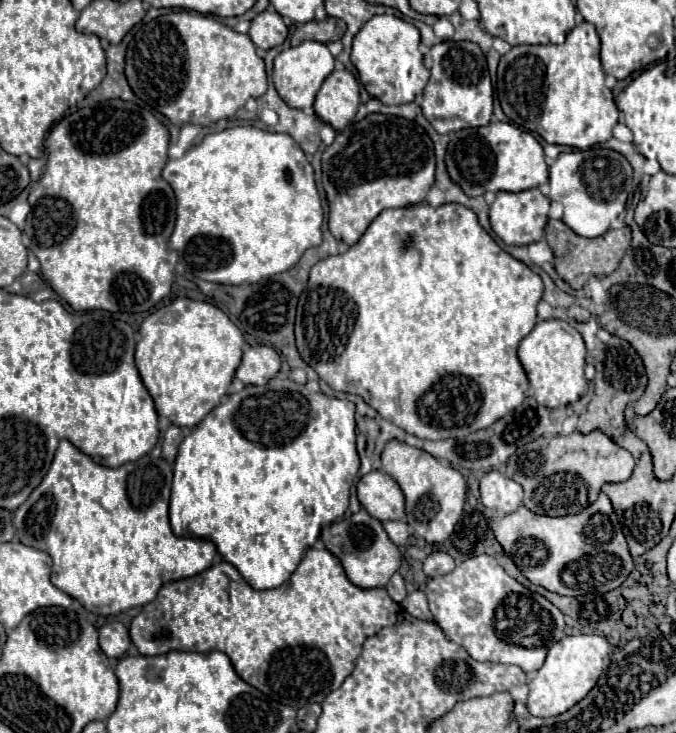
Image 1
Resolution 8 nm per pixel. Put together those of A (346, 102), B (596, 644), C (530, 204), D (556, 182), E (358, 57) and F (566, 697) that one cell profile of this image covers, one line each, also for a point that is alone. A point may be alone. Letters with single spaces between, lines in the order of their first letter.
A
B F
C
D
E

